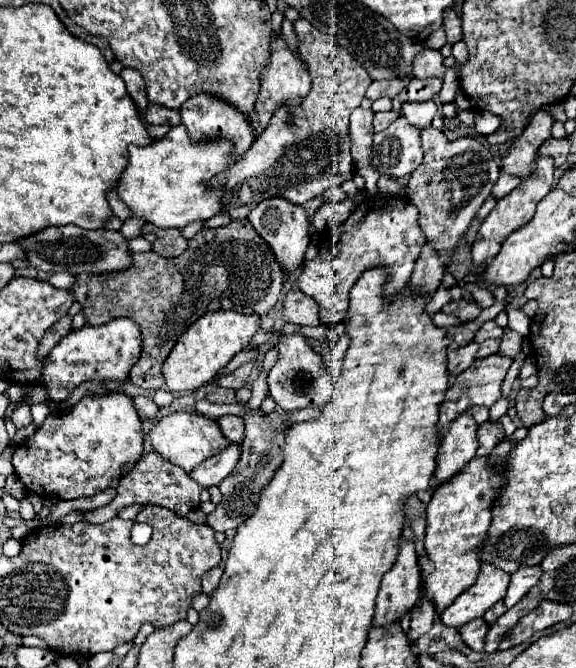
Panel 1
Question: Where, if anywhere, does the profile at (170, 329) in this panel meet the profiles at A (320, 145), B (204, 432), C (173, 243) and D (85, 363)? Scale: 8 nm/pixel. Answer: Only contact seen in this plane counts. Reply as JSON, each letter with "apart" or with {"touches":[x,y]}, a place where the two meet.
{"A":{"touches":[238,219]},"B":"apart","C":{"touches":[172,256]},"D":{"touches":[140,330]}}

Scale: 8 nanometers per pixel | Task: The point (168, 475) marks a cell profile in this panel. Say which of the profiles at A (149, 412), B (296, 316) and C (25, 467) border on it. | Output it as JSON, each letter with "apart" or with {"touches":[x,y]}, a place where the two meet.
{"A":"apart","B":"apart","C":{"touches":[131,466]}}

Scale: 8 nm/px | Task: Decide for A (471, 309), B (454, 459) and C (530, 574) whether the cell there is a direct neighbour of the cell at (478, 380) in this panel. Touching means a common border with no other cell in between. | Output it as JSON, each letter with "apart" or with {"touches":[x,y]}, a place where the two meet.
{"A":"apart","B":{"touches":[453,420]},"C":"apart"}

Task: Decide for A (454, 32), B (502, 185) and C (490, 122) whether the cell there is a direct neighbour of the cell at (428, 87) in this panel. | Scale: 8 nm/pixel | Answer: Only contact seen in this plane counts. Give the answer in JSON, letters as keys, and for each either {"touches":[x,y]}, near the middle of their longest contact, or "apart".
{"A":"apart","B":"apart","C":"apart"}

